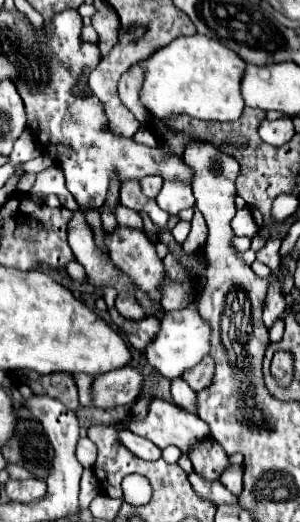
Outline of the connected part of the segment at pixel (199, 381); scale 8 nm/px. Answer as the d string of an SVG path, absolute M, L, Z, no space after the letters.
M203 357L201 363L191 367L191 371L183 373L183 379L189 383L189 387L193 391L205 389L211 383L211 379L213 379L213 361L209 357Z

